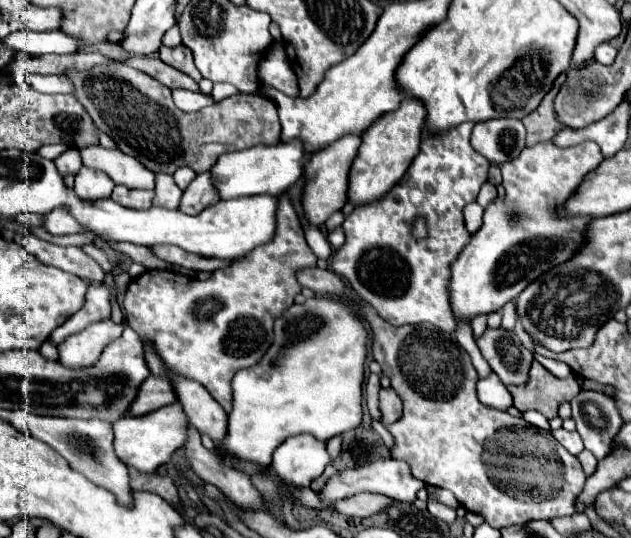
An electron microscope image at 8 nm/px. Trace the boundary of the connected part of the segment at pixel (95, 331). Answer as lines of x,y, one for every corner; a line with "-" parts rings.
103,321
103,323
93,323
81,333
67,337
59,345
61,365
69,369
93,367
99,361
103,349
111,341
121,337
121,331
123,331
123,325
117,325
113,321

